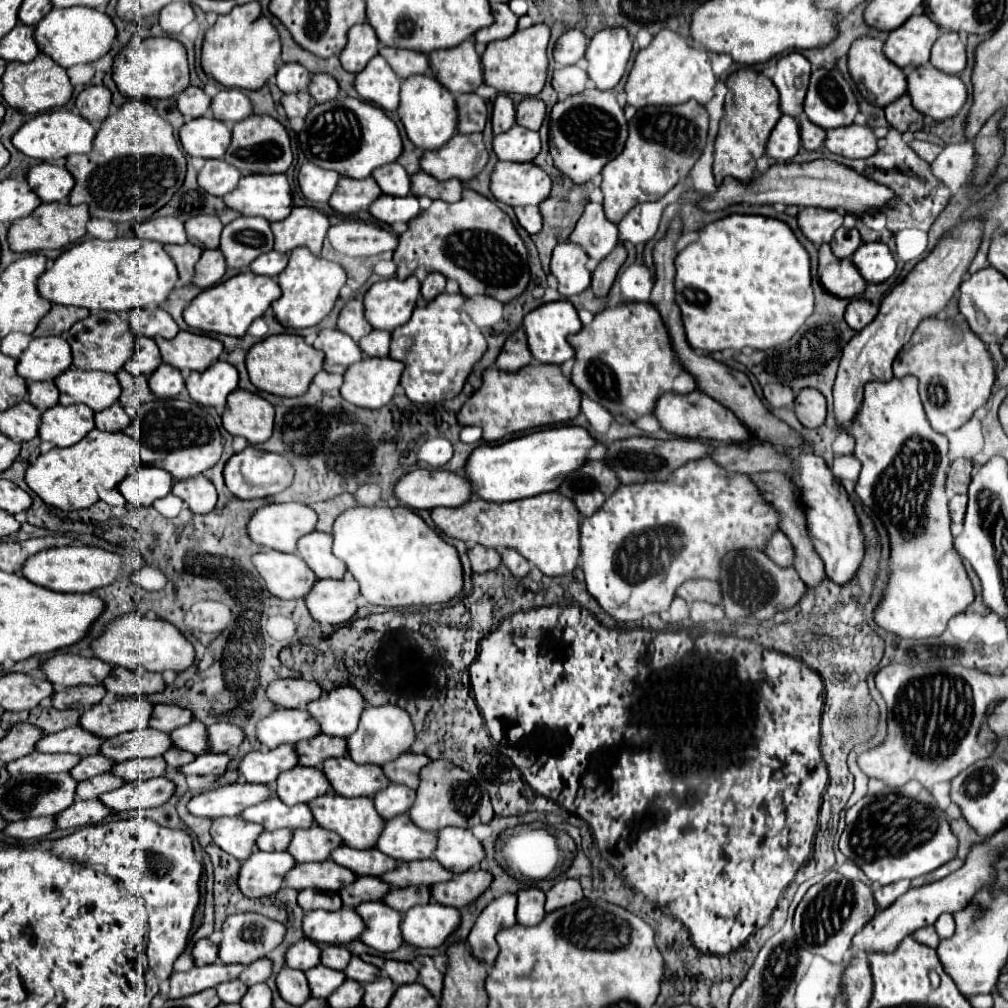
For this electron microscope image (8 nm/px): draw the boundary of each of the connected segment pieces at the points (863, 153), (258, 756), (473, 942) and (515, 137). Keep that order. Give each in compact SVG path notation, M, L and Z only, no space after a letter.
M850 124L828 130L824 146L844 158L870 158L878 152L878 138L870 126Z
M280 744L272 750L252 750L248 752L240 764L238 774L242 780L252 784L268 784L278 778L282 770L290 770L296 766L296 754L292 744Z
M504 892L502 896L494 898L476 918L468 944L470 950L484 960L484 964L490 968L498 956L498 944L496 944L496 932L512 926L516 922L516 894Z
M514 124L506 134L494 136L492 146L500 160L532 162L540 152L540 136L534 130Z

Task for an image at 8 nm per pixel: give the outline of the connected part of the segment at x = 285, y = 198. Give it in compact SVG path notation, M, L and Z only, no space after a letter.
M284 174L244 176L224 202L244 216L262 216L268 222L284 220L292 212L290 184Z

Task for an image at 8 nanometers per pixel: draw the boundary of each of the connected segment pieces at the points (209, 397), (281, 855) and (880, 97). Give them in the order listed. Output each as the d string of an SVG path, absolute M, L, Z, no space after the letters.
M218 360L204 372L192 372L186 378L186 388L194 402L224 408L226 396L238 388L238 370L232 364Z
M258 848L244 860L238 872L238 888L248 898L270 896L282 886L282 878L296 860L288 852L262 852Z
M862 36L858 38L848 54L848 70L854 78L854 82L858 84L862 96L874 104L874 106L888 106L890 102L894 102L902 92L906 92L906 74L900 66L896 66L892 60L886 58L884 54L884 42L878 40L876 36Z

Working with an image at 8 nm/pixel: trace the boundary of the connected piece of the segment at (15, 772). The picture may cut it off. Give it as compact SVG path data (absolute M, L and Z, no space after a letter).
M32 752L26 754L24 758L12 760L6 764L6 770L10 776L20 776L20 774L50 774L50 772L68 772L70 768L76 766L80 758L76 754L42 754L42 752Z

